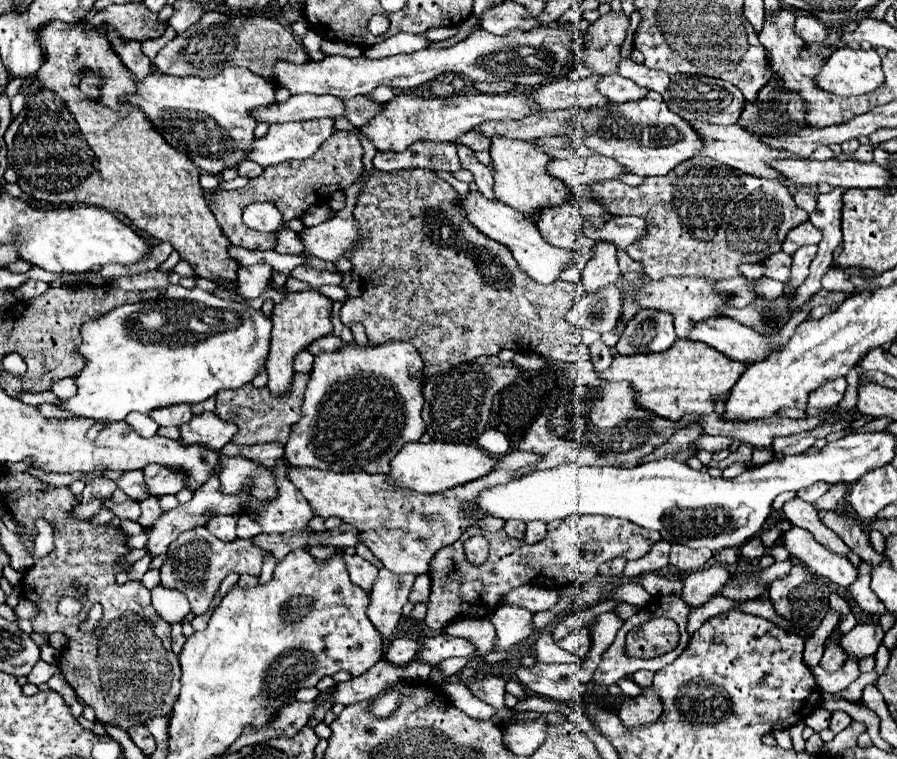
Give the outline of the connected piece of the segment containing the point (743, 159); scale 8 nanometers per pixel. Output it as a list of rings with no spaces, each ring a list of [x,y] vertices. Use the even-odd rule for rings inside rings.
[[[689,120],[687,122],[691,128],[697,128],[697,132],[701,132],[701,140],[705,140],[705,148],[701,150],[703,156],[709,156],[729,168],[741,170],[743,174],[749,176],[759,176],[759,178],[767,178],[767,180],[779,180],[785,186],[791,186],[787,178],[783,178],[781,174],[777,174],[769,164],[773,160],[781,160],[781,158],[789,158],[791,152],[779,152],[769,148],[767,144],[759,142],[755,136],[751,136],[749,132],[745,132],[739,124],[733,126],[721,126],[721,124],[709,124],[709,122],[701,122],[701,120]]]

